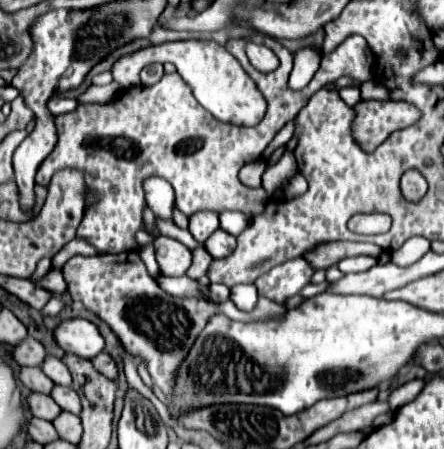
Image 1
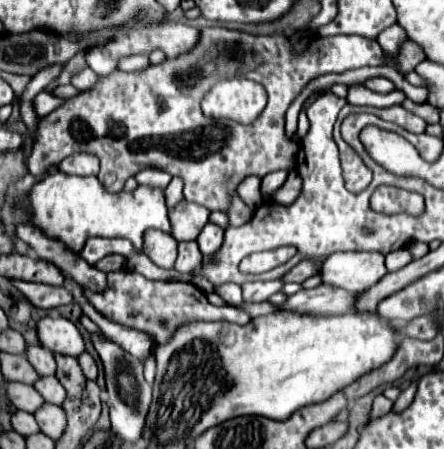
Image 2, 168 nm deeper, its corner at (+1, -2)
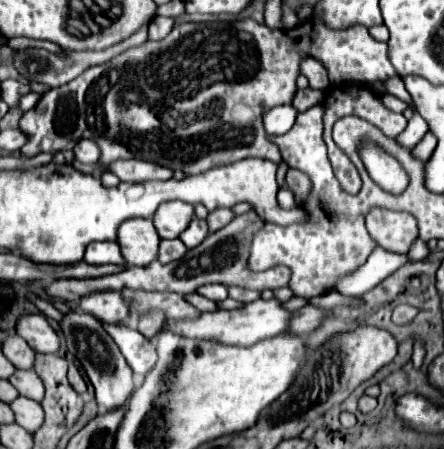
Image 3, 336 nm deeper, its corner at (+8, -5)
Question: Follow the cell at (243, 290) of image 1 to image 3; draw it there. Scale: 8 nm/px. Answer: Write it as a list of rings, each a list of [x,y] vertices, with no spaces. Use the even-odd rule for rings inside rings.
[[[208,284],[208,286],[200,286],[196,292],[198,292],[200,296],[206,296],[206,298],[214,300],[214,302],[222,302],[222,300],[228,298],[228,288],[226,288],[224,284]]]

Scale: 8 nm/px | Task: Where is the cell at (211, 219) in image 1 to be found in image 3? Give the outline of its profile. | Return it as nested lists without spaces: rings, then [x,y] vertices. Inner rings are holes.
[[[164,202],[154,214],[154,226],[160,234],[160,238],[178,238],[180,232],[190,224],[194,216],[192,204],[186,202]]]

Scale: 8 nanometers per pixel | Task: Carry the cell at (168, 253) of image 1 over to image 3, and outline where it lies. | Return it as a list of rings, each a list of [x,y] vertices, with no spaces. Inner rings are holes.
[[[132,218],[124,220],[118,228],[118,246],[126,264],[146,266],[158,258],[158,244],[160,236],[146,218]]]

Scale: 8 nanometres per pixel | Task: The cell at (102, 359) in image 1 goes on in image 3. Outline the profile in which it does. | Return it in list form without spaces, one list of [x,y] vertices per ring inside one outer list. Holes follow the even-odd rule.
[[[70,364],[70,368],[68,368],[68,382],[70,382],[70,386],[72,386],[78,394],[84,394],[84,392],[86,392],[86,382],[84,382],[80,370],[78,370],[74,364]]]

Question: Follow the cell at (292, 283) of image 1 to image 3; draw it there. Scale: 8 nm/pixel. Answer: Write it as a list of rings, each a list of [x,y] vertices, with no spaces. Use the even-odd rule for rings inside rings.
[[[230,286],[228,288],[228,296],[234,298],[234,300],[238,300],[238,302],[242,302],[242,304],[246,304],[246,302],[258,300],[260,298],[260,292],[256,292],[256,290],[244,290],[240,286]]]

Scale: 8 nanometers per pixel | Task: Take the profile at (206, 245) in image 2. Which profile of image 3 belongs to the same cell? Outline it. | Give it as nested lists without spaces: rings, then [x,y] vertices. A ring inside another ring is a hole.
[[[194,216],[192,222],[188,224],[188,228],[180,234],[180,240],[186,244],[186,248],[196,248],[206,236],[208,236],[206,220],[200,220]]]

